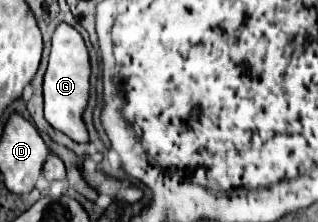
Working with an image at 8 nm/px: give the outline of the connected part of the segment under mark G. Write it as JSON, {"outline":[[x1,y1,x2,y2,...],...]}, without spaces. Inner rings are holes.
{"outline":[[65,22,57,24,51,38,51,56,49,56,49,66,45,72,45,82,43,82,45,120,55,130,67,134,75,142,89,142,85,124,81,120,81,114,89,96,89,72,91,72,89,54,87,54,81,34]]}

